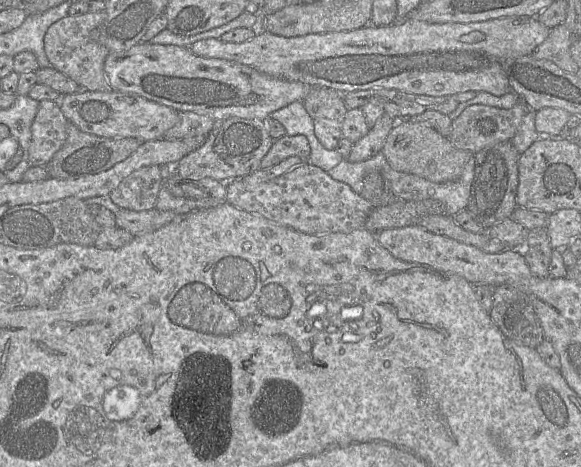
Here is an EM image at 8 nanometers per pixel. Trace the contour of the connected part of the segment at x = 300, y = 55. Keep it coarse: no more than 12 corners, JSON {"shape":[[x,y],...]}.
{"shape":[[537,17],[387,26],[242,43],[197,56],[347,93],[511,91],[504,62]]}

